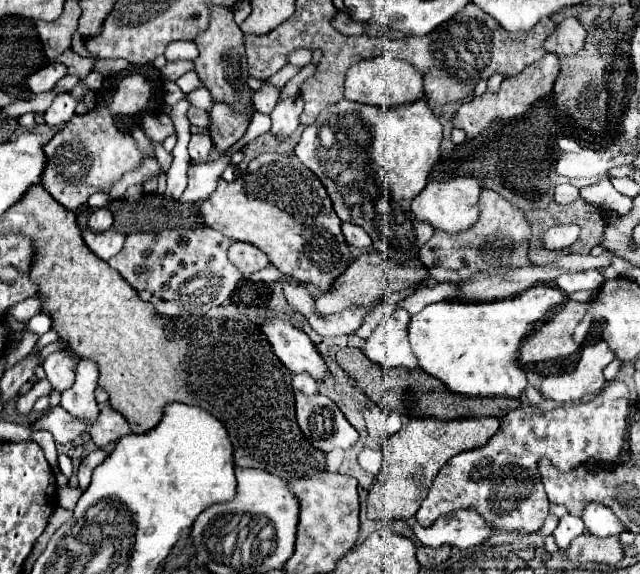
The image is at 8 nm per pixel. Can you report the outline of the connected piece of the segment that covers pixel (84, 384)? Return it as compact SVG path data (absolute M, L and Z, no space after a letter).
M82 358L76 366L76 382L70 390L62 392L62 408L72 416L84 420L96 420L98 404L94 398L94 390L98 388L98 364L90 358Z

